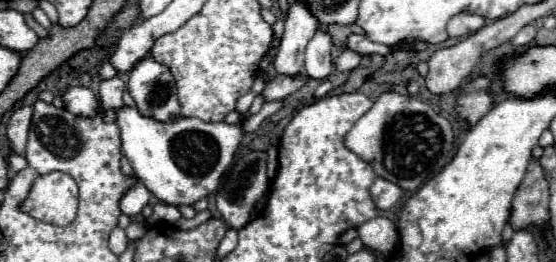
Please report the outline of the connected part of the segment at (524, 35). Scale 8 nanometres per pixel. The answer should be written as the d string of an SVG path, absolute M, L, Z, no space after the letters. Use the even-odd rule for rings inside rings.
M527 25L527 27L523 27L515 37L513 37L513 45L515 47L523 47L523 45L531 45L531 41L535 39L535 27L533 25Z

